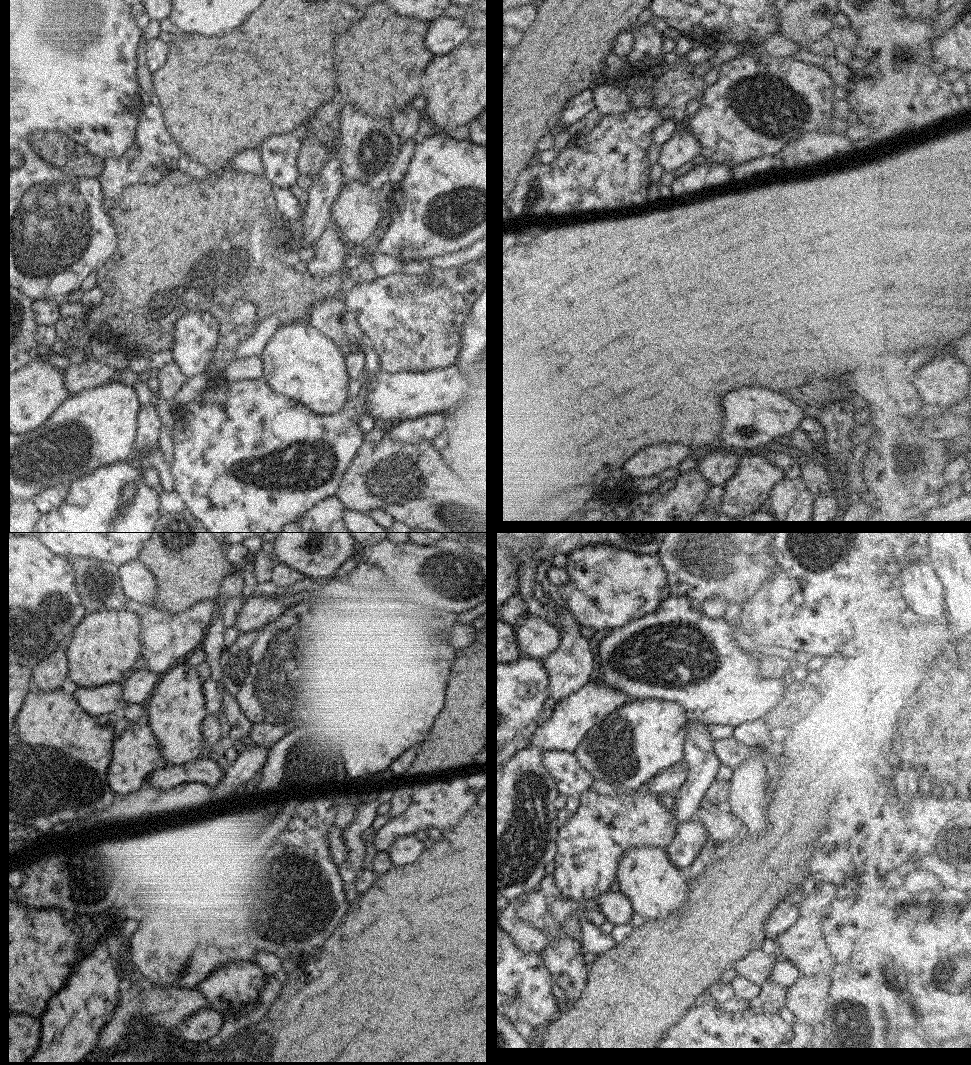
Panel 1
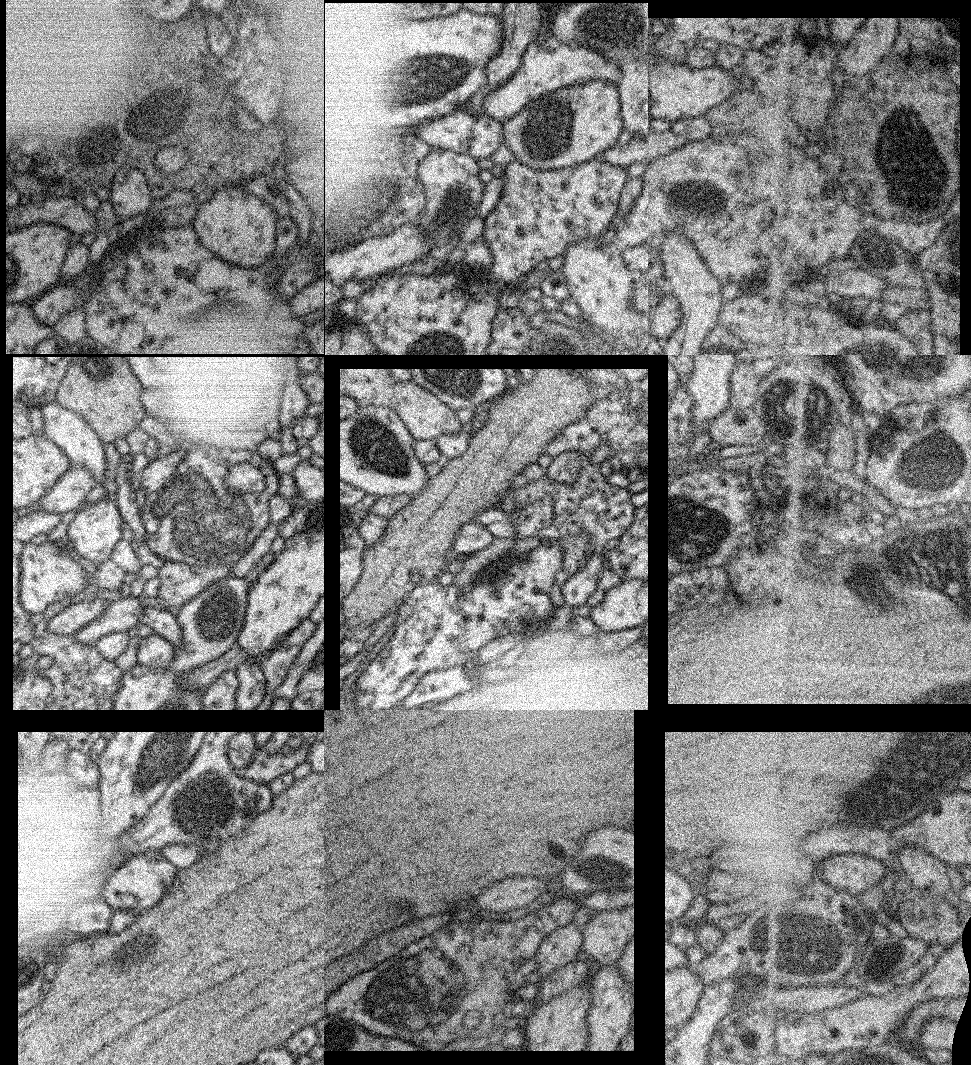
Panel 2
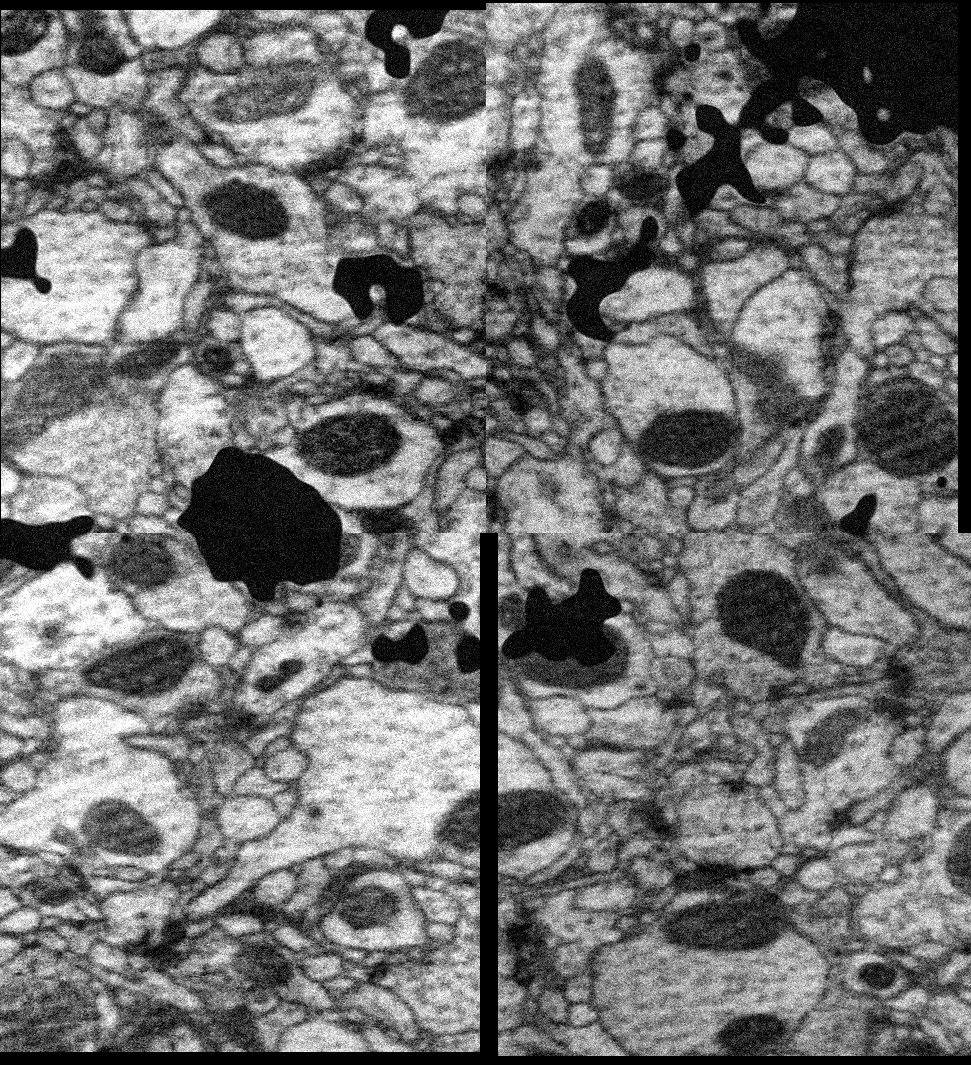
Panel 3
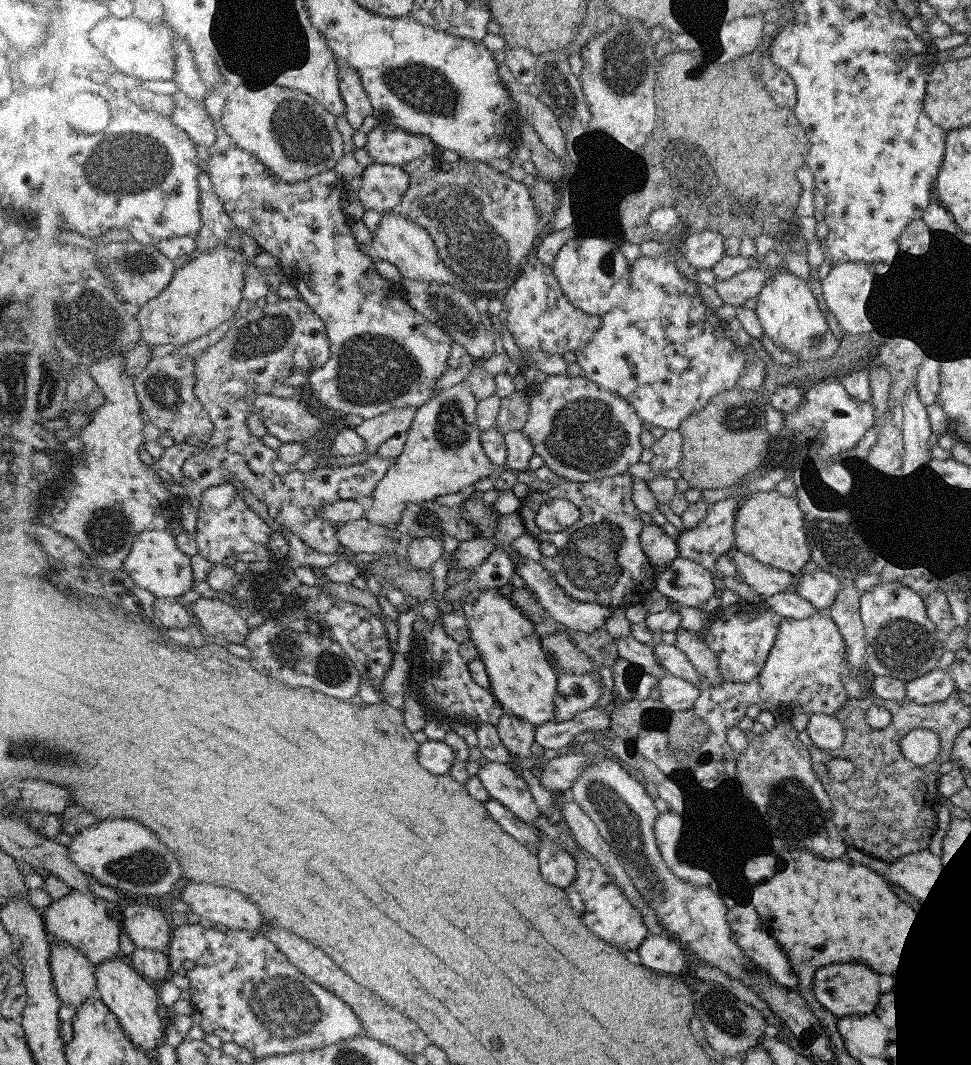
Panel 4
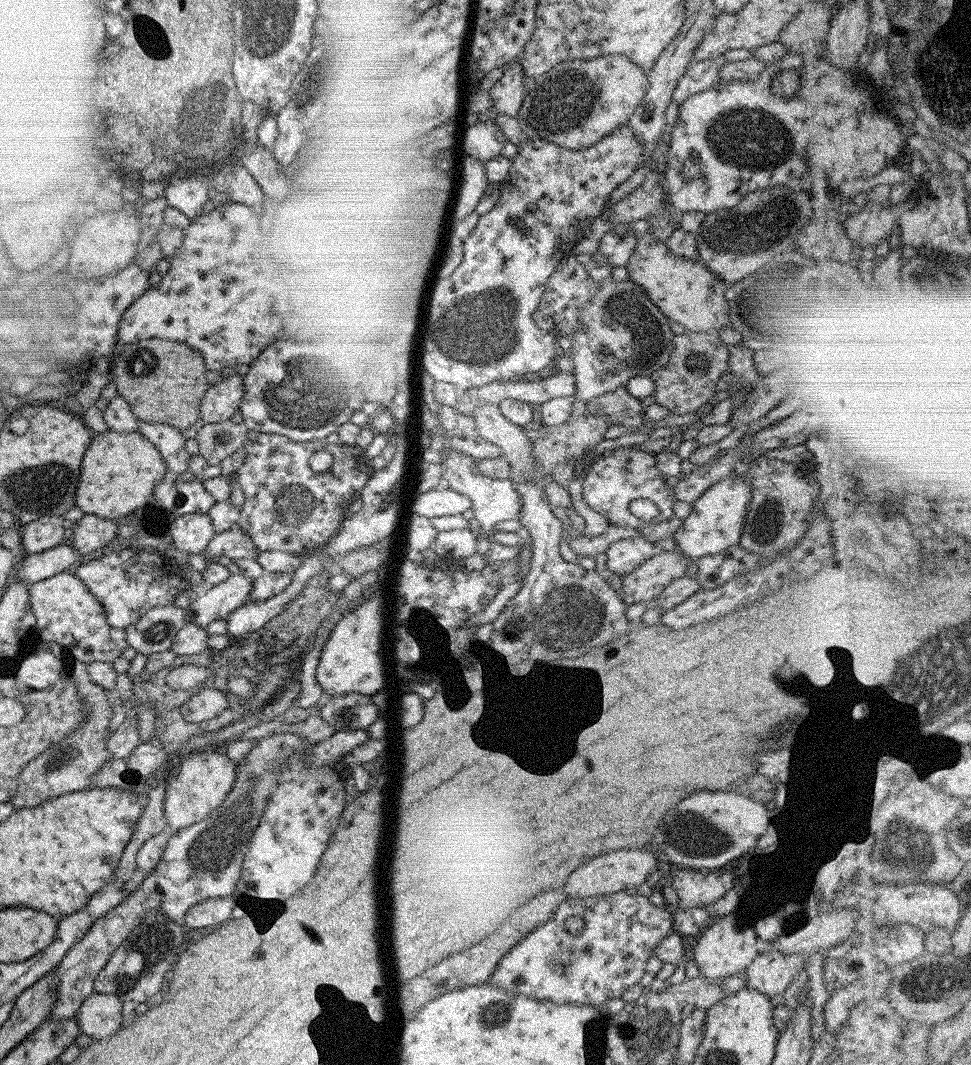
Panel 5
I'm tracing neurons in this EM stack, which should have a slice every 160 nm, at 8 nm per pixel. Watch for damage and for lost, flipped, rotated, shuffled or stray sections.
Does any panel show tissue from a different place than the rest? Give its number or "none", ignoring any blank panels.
3

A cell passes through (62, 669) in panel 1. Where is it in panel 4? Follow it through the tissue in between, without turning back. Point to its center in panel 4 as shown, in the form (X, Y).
(845, 611)

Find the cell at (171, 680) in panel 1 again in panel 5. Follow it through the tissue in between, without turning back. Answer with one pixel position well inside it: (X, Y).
(191, 533)

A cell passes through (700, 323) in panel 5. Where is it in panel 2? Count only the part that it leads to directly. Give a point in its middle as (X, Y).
(596, 280)

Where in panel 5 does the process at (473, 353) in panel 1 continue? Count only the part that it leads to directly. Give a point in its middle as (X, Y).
(482, 141)

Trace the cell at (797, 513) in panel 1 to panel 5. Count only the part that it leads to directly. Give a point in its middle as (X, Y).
(769, 973)

